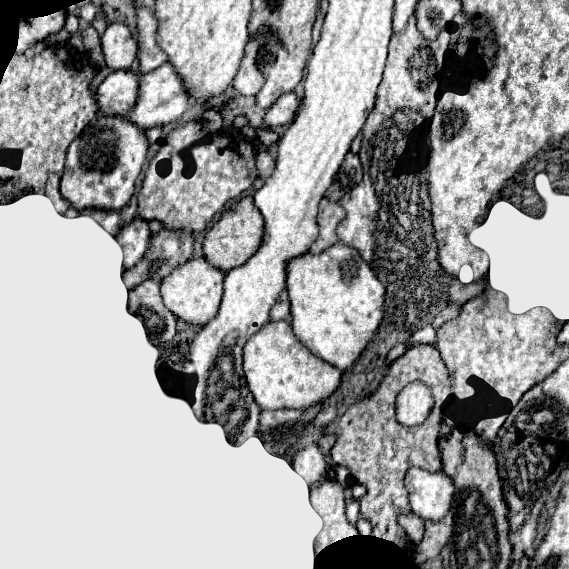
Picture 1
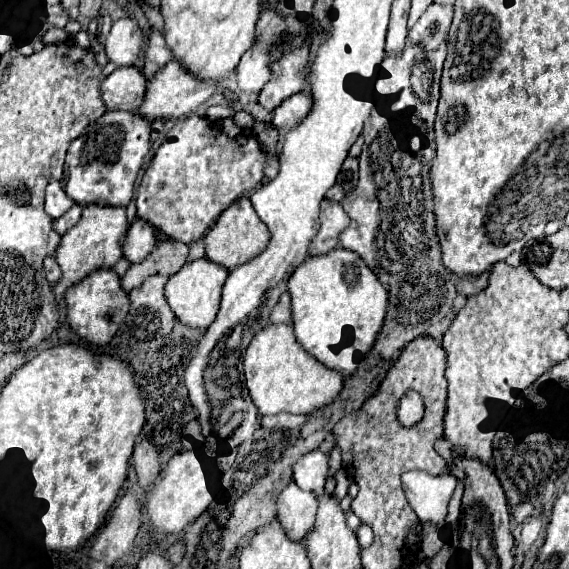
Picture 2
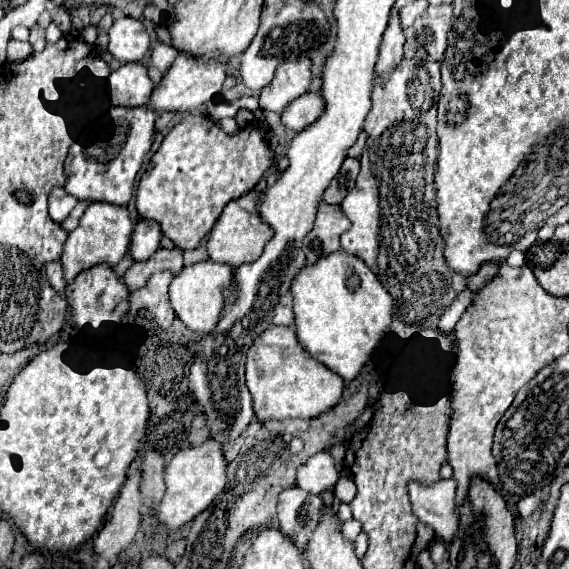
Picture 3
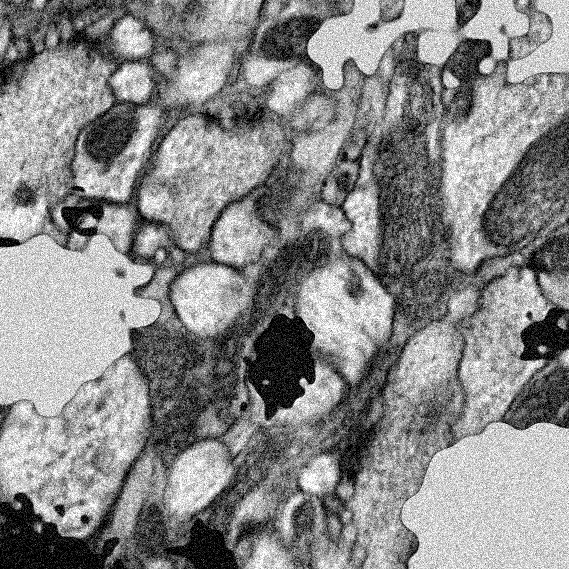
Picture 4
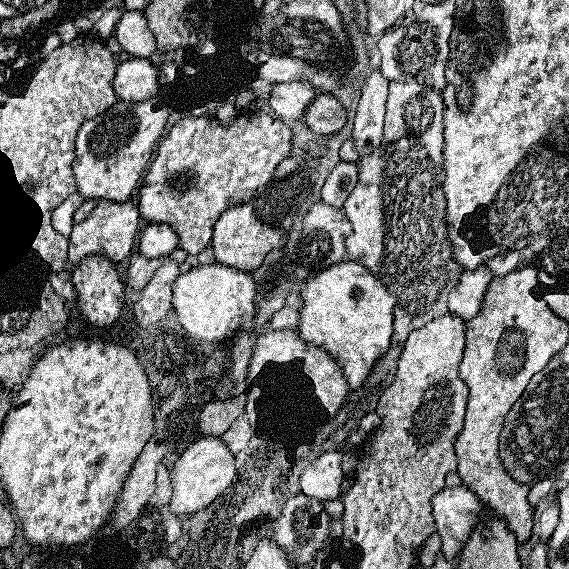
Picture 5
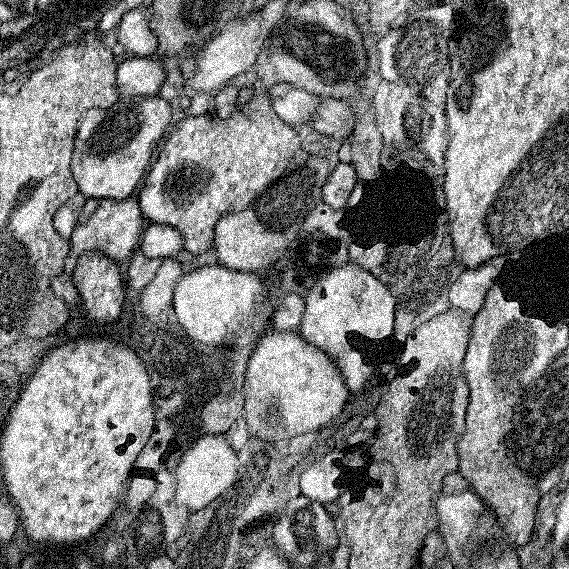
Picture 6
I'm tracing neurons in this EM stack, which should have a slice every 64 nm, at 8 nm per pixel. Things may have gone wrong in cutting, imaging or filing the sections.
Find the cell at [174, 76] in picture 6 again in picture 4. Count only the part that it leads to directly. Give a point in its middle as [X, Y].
[163, 67]

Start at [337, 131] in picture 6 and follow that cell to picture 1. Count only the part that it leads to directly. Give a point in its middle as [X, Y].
[284, 113]

